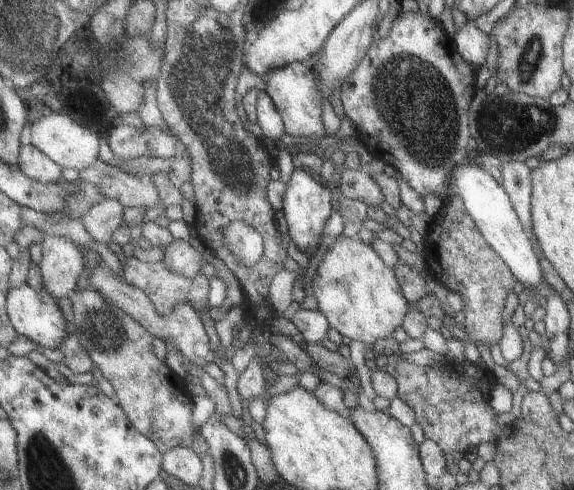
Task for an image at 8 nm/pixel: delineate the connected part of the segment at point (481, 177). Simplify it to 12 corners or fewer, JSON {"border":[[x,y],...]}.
{"border":[[466,159],[451,176],[487,242],[524,289],[540,260],[496,181]]}

